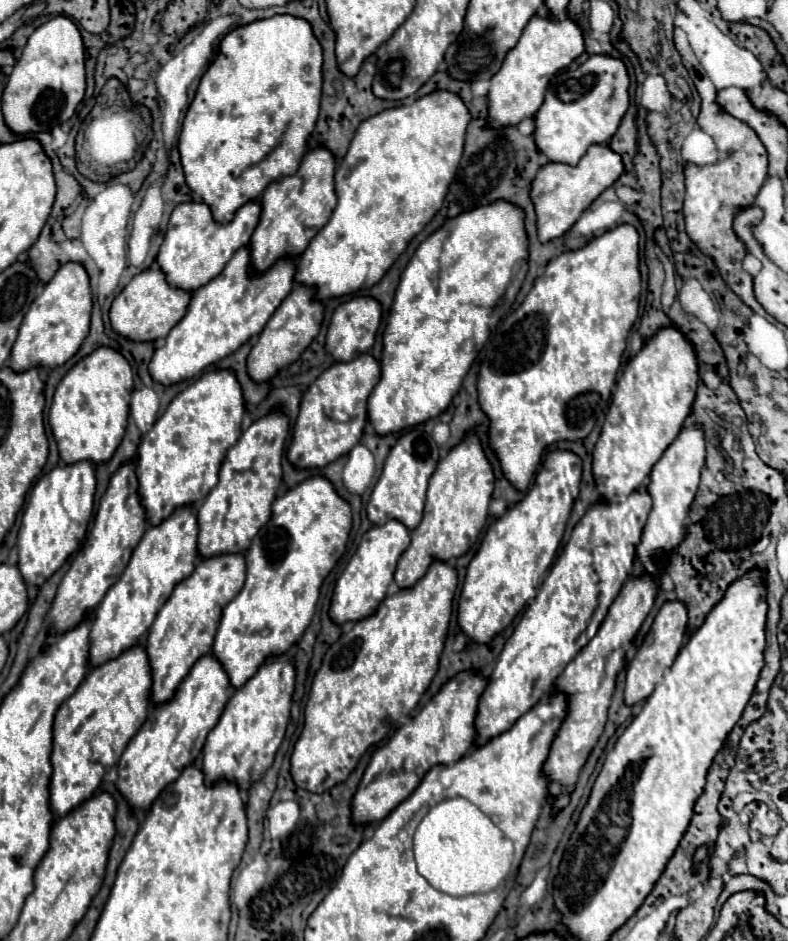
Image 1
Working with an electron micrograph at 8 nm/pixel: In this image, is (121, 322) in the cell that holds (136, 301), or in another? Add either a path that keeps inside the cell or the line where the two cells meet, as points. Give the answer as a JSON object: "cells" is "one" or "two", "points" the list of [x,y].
{"cells":"one","points":[[127,311]]}

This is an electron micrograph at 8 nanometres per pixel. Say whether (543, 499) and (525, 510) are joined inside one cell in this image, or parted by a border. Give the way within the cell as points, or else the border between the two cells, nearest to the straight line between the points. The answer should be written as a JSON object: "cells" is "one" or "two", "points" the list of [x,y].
{"cells":"one","points":[[536,502]]}

